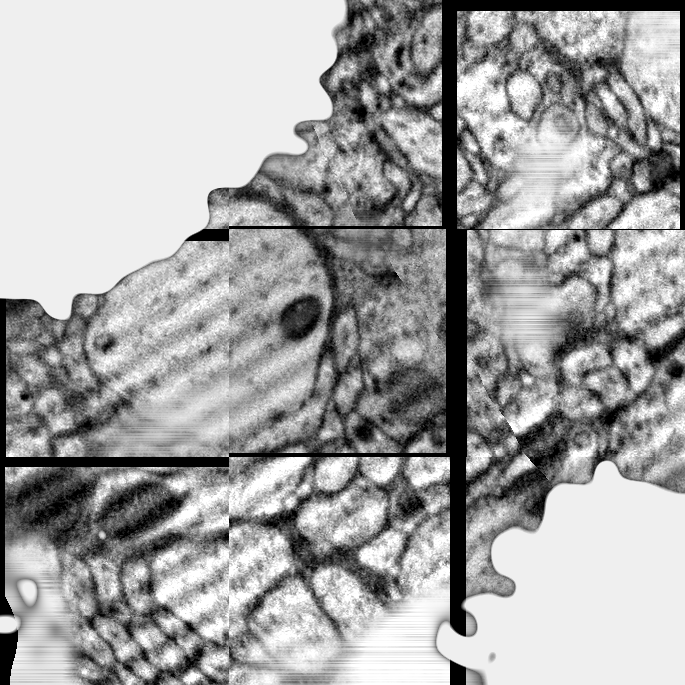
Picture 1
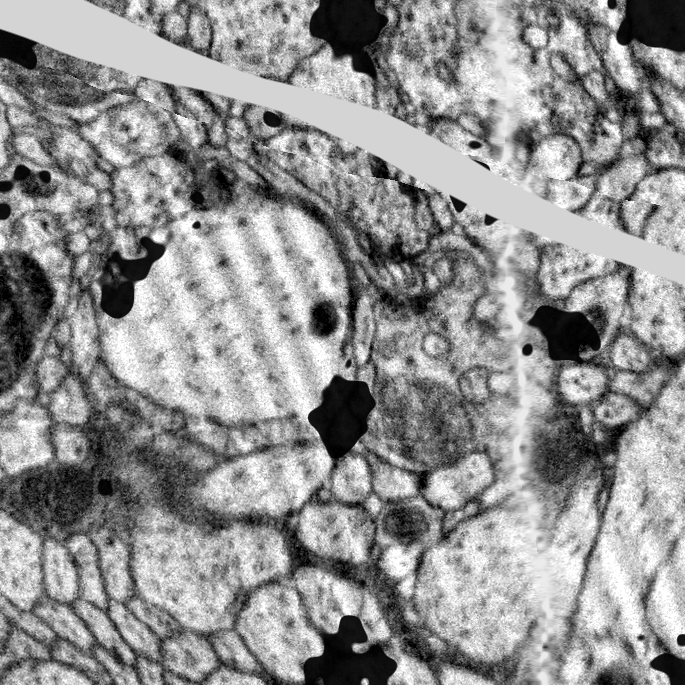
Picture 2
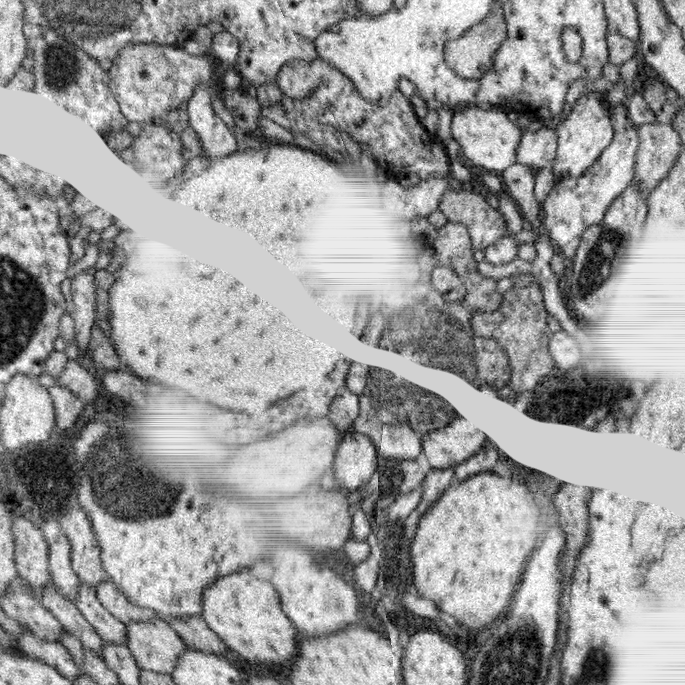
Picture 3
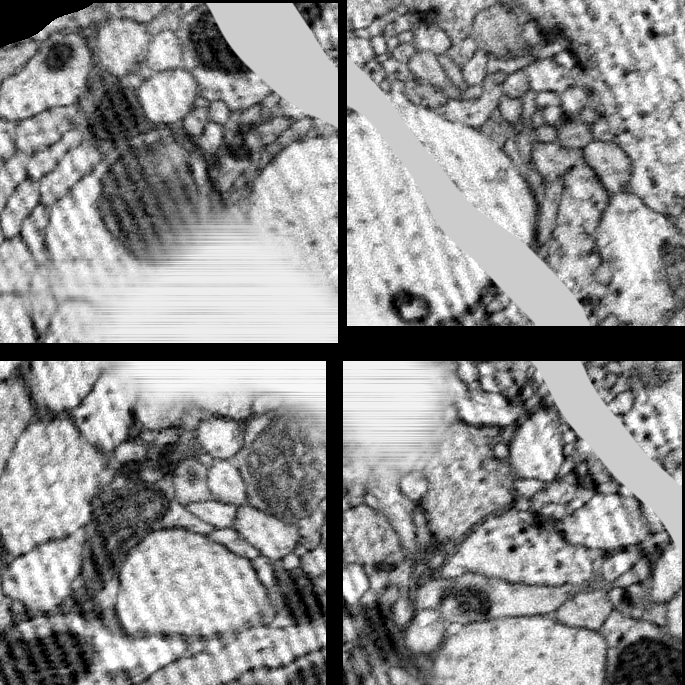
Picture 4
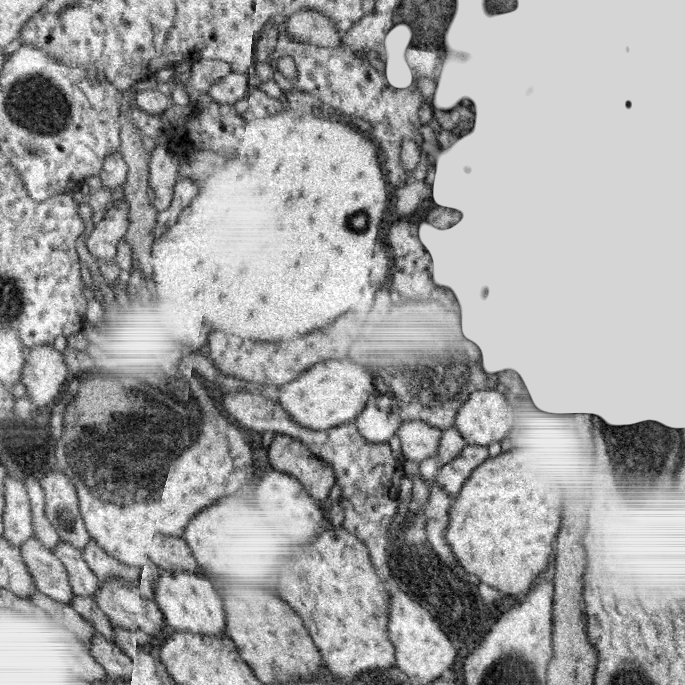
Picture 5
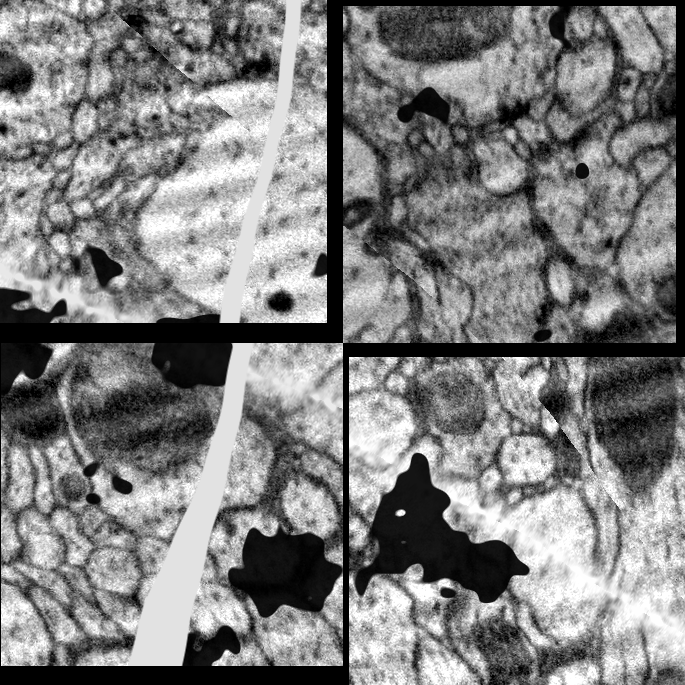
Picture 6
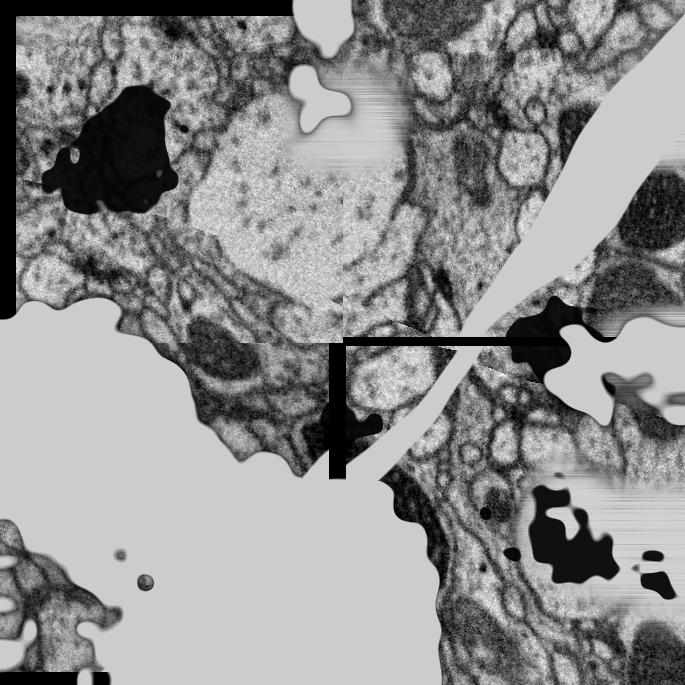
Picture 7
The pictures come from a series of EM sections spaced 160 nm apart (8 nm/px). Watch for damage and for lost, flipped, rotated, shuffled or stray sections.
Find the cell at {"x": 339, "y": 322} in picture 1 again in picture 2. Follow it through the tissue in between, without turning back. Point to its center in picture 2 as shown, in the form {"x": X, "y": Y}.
{"x": 365, "y": 326}

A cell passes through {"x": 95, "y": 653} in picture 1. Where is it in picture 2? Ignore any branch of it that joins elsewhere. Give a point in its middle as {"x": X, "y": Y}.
{"x": 64, "y": 621}

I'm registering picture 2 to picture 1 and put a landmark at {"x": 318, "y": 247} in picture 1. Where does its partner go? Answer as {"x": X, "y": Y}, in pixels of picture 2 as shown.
{"x": 327, "y": 267}

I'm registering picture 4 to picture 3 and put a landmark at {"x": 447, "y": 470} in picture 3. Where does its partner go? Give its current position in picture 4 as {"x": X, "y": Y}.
{"x": 229, "y": 527}

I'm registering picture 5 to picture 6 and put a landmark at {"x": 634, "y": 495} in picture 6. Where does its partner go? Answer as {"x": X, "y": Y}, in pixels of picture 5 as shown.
{"x": 632, "y": 479}

